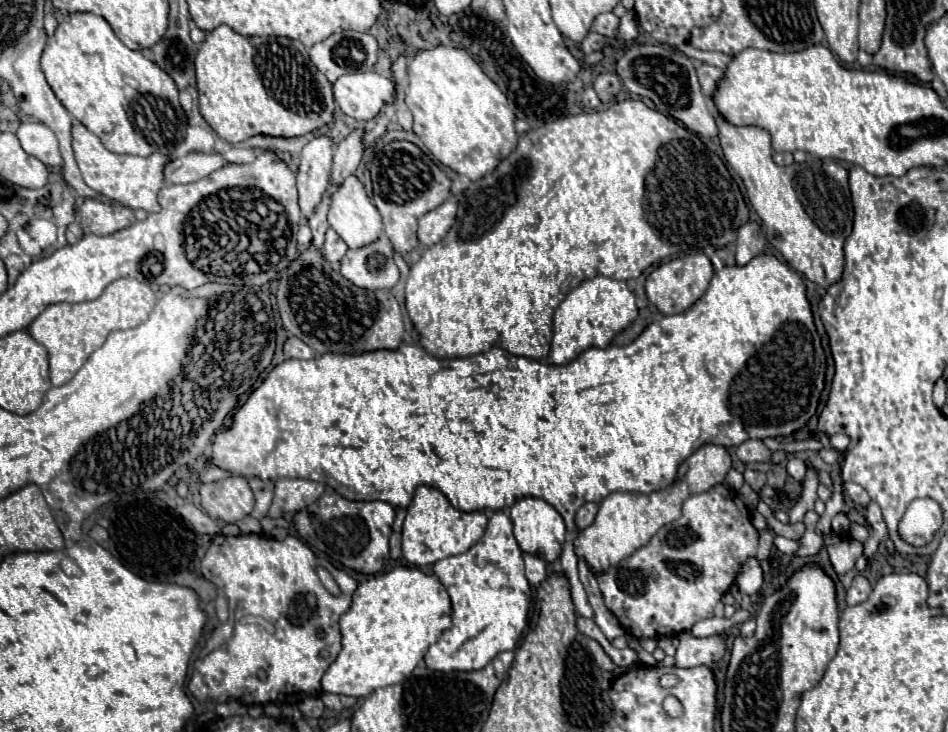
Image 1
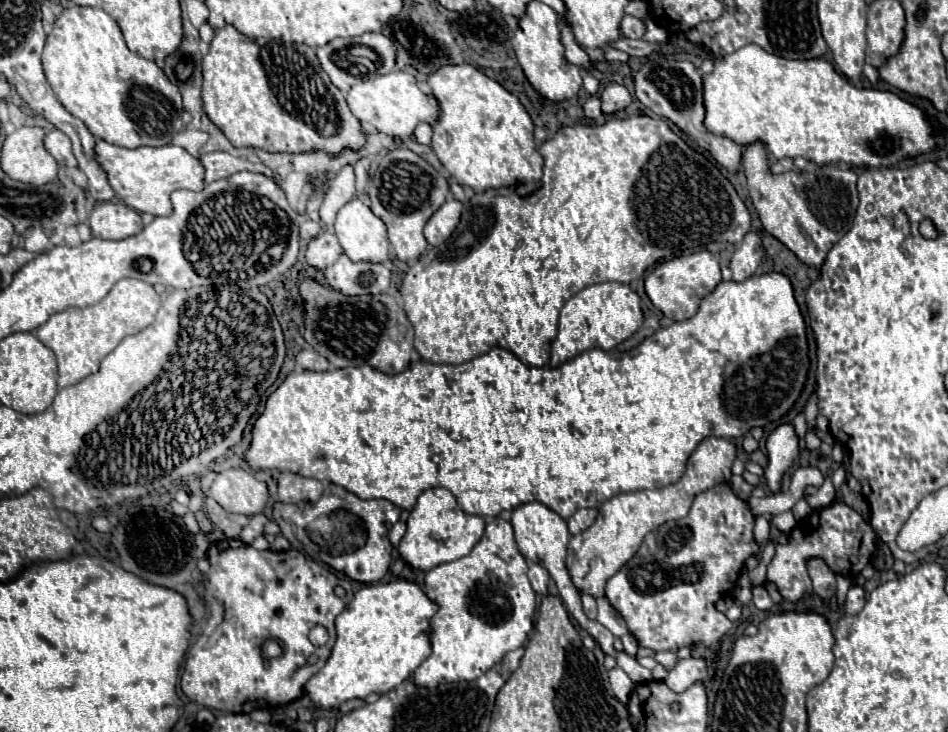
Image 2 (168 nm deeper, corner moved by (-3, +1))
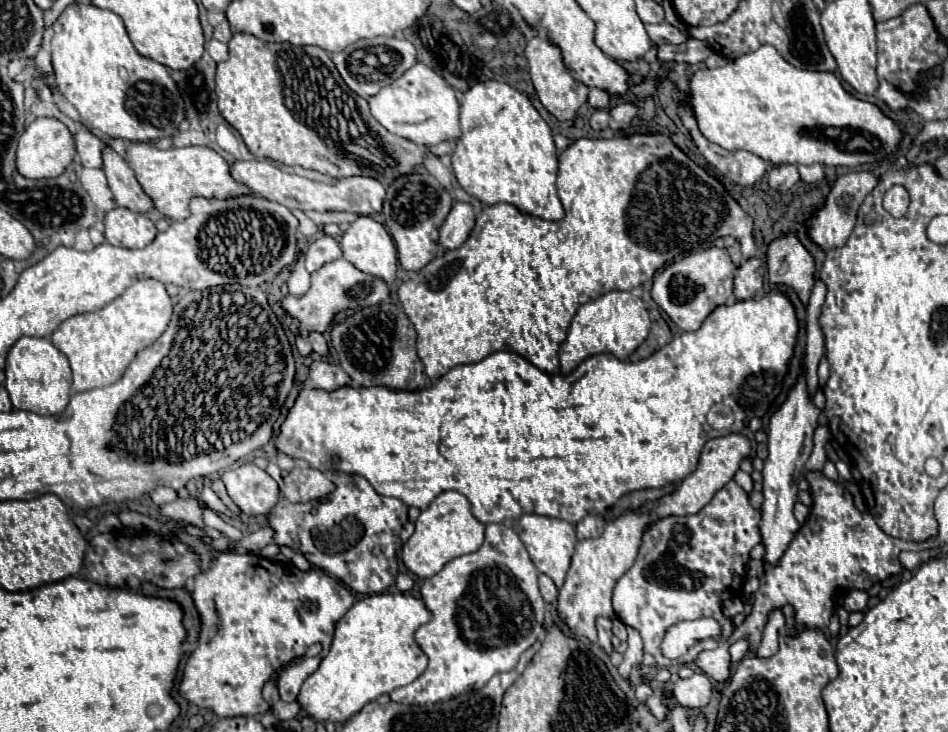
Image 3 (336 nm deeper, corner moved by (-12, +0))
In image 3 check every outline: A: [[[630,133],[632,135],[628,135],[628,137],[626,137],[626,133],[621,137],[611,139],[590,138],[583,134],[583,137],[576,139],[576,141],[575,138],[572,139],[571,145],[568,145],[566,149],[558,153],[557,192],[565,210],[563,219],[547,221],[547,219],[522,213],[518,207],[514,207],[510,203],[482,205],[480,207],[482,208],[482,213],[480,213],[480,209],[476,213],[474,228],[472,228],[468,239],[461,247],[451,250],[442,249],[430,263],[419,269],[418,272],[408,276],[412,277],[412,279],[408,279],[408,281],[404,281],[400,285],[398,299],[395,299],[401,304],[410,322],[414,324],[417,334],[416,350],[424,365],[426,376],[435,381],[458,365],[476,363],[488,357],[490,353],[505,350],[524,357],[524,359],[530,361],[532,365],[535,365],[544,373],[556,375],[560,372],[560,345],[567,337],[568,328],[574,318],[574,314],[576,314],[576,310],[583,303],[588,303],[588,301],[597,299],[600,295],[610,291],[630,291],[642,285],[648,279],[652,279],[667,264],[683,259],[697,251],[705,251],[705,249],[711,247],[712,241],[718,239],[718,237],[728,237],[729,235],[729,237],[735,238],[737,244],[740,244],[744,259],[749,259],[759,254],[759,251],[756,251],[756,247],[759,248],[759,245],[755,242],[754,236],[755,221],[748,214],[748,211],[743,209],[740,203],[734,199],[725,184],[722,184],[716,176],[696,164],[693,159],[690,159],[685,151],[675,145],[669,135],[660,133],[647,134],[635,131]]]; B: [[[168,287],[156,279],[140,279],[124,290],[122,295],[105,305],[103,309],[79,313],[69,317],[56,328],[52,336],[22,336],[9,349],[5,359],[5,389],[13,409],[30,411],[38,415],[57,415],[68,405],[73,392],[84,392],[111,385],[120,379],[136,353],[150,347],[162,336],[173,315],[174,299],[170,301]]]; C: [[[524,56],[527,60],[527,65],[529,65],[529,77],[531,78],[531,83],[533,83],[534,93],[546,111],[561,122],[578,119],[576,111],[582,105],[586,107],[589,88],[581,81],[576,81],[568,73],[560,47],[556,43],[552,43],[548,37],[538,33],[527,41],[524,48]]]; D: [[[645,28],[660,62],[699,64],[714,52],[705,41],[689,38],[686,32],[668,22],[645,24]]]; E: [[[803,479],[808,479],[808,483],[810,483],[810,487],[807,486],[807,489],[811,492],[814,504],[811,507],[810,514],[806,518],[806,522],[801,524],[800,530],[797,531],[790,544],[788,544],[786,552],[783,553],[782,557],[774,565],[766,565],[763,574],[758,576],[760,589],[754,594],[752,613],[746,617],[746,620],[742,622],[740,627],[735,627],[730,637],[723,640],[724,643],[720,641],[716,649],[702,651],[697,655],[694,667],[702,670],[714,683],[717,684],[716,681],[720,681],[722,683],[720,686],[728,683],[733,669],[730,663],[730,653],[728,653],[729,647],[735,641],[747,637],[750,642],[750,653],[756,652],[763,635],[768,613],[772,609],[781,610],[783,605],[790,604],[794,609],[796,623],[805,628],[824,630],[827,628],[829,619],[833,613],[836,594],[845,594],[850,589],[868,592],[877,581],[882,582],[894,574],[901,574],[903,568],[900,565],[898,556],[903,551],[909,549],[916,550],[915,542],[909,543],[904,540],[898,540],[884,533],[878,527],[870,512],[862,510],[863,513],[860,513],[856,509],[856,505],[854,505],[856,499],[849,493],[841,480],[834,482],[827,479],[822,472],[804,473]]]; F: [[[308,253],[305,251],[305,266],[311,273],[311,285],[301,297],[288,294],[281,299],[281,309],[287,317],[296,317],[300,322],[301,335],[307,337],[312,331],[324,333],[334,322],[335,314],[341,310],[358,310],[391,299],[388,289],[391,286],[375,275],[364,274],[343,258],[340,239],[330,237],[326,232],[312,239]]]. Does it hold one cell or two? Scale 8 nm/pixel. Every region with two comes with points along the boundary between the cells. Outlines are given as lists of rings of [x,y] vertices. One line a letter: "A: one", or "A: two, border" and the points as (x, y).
A: one
B: two, border (50, 337), (51, 342), (68, 361), (72, 374), (71, 388), (73, 391)
C: one
D: two, border (688, 37), (678, 43), (653, 44)
E: one
F: two, border (342, 258), (331, 260), (311, 273)

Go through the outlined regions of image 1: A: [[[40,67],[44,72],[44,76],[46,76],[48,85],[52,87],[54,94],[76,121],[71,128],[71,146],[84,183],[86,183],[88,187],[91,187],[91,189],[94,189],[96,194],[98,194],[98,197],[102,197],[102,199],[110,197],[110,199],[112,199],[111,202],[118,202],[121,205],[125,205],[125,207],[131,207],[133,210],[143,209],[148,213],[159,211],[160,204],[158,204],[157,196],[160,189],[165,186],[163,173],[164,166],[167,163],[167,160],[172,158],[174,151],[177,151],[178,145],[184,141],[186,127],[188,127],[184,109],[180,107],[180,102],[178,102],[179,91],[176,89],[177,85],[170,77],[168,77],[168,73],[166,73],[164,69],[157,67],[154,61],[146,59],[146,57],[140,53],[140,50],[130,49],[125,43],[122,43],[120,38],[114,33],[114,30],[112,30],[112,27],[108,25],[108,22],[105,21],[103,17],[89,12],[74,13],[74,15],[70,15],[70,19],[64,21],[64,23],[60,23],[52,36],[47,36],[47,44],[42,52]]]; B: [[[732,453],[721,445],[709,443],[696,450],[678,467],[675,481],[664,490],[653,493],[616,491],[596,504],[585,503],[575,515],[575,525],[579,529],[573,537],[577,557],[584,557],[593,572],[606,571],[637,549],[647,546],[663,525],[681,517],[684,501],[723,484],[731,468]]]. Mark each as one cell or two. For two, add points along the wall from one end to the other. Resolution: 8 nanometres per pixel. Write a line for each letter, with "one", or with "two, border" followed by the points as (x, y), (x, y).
A: two, border (76, 121), (88, 128), (108, 150), (137, 156), (160, 153), (168, 158)
B: two, border (599, 504), (593, 521), (588, 526), (579, 530)

